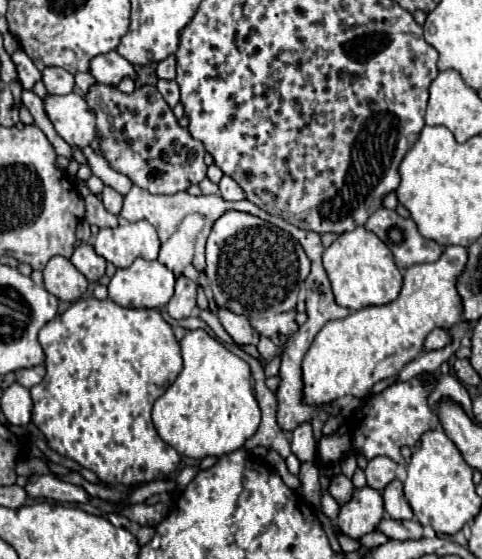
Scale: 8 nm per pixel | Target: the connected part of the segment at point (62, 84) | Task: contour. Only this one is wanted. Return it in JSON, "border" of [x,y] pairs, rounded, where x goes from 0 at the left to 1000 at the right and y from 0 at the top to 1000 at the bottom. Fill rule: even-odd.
{"border":[[[98,118],[98,125],[85,129],[85,147],[93,150],[102,168],[143,168],[156,154],[151,136],[118,118]]]}

